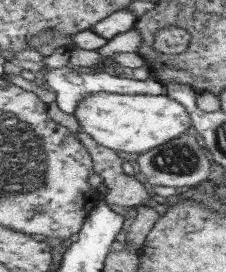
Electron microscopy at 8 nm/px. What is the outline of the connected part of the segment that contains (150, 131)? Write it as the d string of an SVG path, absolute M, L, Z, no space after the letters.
M98 91L86 95L73 115L81 130L92 135L99 145L118 153L125 152L137 156L183 137L188 134L190 127L193 127L189 109L167 94L132 95Z

